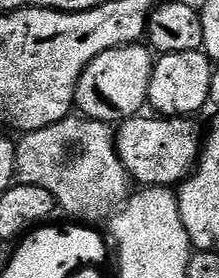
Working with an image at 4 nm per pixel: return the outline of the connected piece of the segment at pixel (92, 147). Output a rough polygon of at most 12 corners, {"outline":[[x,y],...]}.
{"outline":[[78,114],[25,133],[16,176],[79,221],[132,195],[107,121]]}

